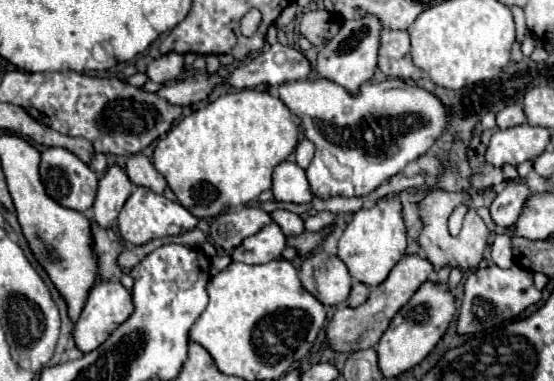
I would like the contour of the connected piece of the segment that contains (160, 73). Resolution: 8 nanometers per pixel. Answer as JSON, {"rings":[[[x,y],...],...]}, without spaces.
{"rings":[[[170,52],[170,54],[164,54],[152,60],[146,68],[146,76],[158,84],[166,84],[166,82],[182,78],[184,76],[184,56]]]}

